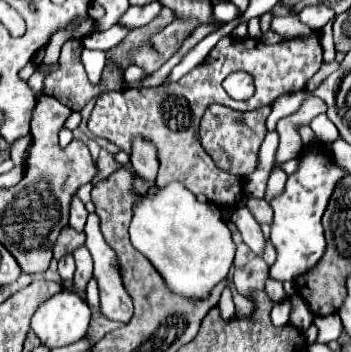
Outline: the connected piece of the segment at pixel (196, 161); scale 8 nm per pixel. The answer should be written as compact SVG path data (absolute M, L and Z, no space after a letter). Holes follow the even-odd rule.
M313 32L309 38L281 40L275 46L269 46L255 38L233 40L231 36L225 36L209 52L205 64L193 68L173 84L143 90L125 88L101 94L97 98L97 104L91 112L87 126L93 134L107 138L125 152L131 152L131 140L135 136L149 138L159 148L161 168L157 176L157 186L165 186L167 182L179 180L193 194L205 194L209 202L217 206L233 206L235 196L241 194L241 178L239 176L235 178L233 174L219 170L211 160L211 156L203 150L199 142L199 120L203 112L213 102L241 112L271 106L279 96L303 90L307 80L321 68L321 56L323 56L321 32ZM235 70L245 70L247 74L253 76L255 94L245 102L229 98L225 88L221 86L223 80Z

